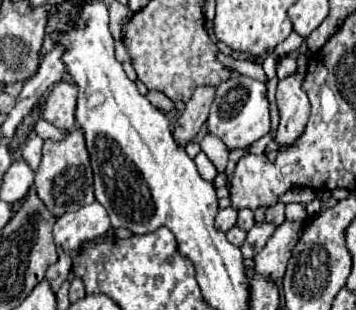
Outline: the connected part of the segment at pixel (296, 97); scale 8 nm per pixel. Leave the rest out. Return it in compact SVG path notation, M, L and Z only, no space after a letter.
M296 71L278 81L276 103L280 111L280 125L276 133L278 145L292 145L298 139L298 133L306 127L310 117L310 101L302 89L304 73Z

